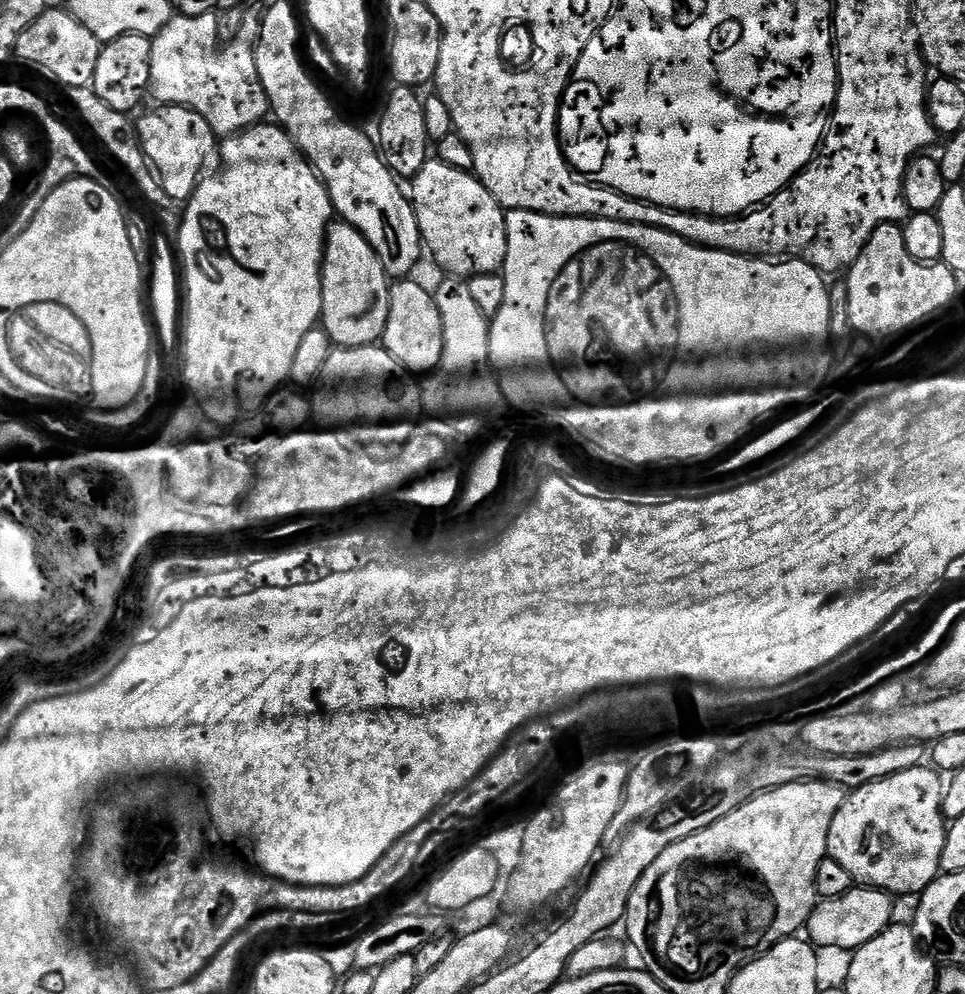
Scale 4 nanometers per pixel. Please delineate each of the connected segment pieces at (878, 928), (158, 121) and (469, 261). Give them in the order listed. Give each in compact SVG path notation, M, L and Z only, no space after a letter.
M853 886L849 892L838 898L820 900L817 903L806 925L807 939L820 950L823 948L858 949L866 942L878 938L878 934L882 934L893 923L892 903L894 903L893 897L878 888Z
M160 106L155 110L157 112L148 112L141 120L135 121L140 145L159 179L162 190L166 190L170 198L186 202L202 179L208 155L215 148L217 151L218 137L212 131L210 122L206 122L206 118L202 118L202 114L194 110L175 106Z
M430 158L422 166L422 170L418 170L418 174L411 177L410 184L412 184L412 192L410 188L410 199L412 202L412 209L416 215L418 222L418 230L420 231L420 239L423 247L430 255L436 259L436 264L440 268L445 268L447 275L452 278L471 278L473 276L481 276L482 274L496 274L501 271L506 262L506 250L508 249L508 218L506 209L494 198L494 194L490 194L490 190L486 190L486 186L482 186L482 182L472 172L466 170L458 170L458 166L448 166L446 162L442 162L438 158Z

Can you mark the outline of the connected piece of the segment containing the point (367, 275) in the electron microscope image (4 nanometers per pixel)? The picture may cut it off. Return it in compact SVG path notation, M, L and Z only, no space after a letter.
M333 222L324 242L322 272L322 327L329 341L341 349L367 348L375 345L386 330L390 314L390 277L382 266L374 246L354 226Z

